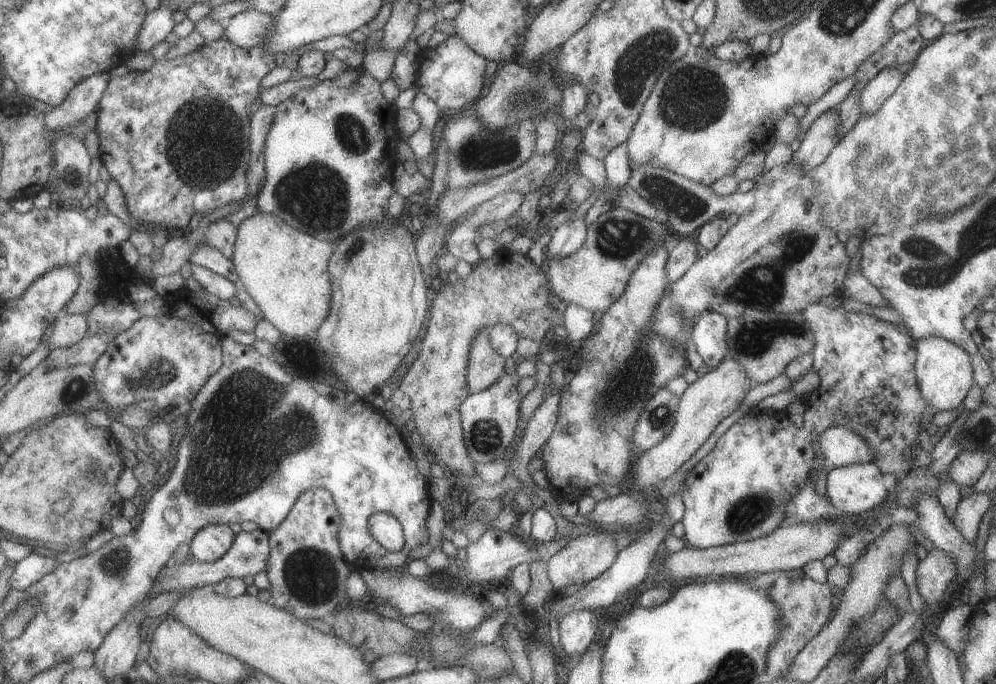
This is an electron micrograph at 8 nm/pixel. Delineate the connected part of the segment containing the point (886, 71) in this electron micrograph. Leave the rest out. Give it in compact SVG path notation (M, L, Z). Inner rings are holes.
M902 63L883 68L872 80L869 80L861 92L863 110L861 116L879 109L883 102L896 92L896 88L913 65L914 63Z

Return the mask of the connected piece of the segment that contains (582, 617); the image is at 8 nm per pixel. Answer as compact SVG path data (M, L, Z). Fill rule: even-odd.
M591 610L570 613L560 624L562 645L572 658L581 658L590 650L596 634L598 634L600 620Z

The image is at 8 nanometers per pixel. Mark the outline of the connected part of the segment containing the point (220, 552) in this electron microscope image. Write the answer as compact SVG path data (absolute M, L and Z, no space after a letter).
M210 525L196 535L191 544L192 556L198 561L219 561L229 554L236 539L236 532L230 525Z

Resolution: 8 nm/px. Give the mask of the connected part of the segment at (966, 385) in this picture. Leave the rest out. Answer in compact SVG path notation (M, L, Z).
M927 336L917 340L915 371L922 396L936 410L952 410L960 406L975 384L973 362L969 352L954 341L941 336Z

